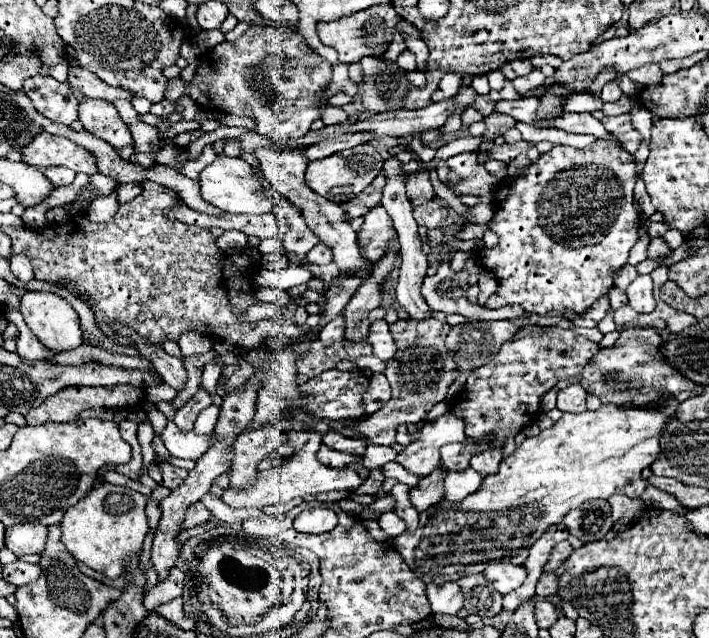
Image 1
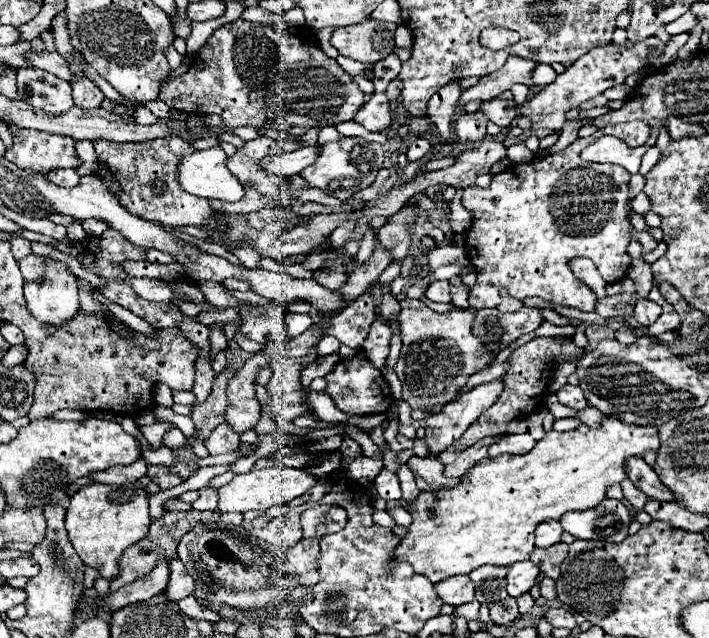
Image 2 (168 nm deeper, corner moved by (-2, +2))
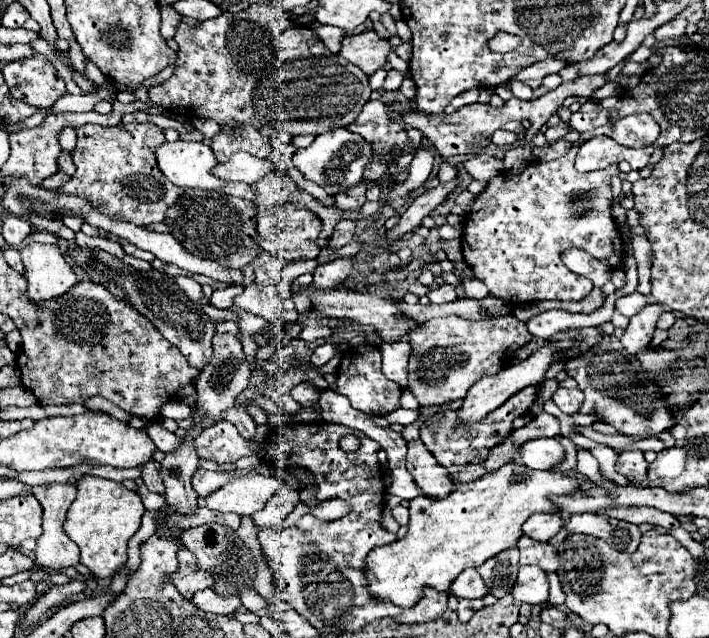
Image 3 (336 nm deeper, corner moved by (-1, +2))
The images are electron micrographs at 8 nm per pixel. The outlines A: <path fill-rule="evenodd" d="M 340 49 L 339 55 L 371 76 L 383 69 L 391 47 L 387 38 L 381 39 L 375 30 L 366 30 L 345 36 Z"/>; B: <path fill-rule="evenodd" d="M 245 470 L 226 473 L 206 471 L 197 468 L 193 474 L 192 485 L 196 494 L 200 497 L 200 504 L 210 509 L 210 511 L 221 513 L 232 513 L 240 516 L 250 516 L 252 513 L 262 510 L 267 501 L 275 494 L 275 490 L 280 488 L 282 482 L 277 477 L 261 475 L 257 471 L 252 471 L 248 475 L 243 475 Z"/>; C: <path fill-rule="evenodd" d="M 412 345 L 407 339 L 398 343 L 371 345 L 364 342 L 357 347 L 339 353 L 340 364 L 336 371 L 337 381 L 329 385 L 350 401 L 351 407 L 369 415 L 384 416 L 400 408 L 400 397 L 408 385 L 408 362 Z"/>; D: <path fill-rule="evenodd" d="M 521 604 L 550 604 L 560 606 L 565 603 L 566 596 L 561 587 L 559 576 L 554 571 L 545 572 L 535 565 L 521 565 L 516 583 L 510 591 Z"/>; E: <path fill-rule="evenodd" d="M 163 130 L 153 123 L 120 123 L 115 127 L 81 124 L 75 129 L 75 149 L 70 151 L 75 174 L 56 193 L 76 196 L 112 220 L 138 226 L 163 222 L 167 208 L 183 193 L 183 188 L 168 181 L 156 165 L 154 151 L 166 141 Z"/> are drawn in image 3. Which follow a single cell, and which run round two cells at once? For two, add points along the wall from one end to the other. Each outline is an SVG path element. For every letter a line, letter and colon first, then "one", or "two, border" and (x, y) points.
A: one
B: two, border (242, 475), (232, 476), (213, 492), (209, 492), (201, 499)
C: two, border (378, 345), (381, 357), (381, 371), (390, 380), (393, 380), (404, 389)
D: two, border (546, 572), (545, 576), (549, 584), (548, 603)
E: one

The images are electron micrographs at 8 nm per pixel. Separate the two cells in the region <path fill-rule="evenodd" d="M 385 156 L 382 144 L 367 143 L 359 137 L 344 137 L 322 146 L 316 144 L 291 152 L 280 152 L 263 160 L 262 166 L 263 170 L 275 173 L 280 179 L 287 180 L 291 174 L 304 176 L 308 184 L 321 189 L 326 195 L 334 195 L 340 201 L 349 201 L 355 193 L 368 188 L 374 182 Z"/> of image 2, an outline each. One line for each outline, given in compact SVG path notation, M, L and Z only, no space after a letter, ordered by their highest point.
M344 137L320 146L318 160L302 169L299 175L304 176L308 184L321 189L326 195L334 195L340 201L349 201L355 193L368 188L374 182L385 156L382 144L367 143L359 137Z
M320 145L302 147L291 152L280 152L278 155L263 160L263 170L275 173L280 179L287 180L291 174L300 174L320 157Z

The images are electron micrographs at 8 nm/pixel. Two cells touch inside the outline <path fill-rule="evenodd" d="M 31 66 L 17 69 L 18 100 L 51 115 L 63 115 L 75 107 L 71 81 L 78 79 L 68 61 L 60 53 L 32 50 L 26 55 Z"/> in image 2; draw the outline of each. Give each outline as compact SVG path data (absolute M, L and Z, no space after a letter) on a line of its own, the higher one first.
M31 49L26 57L31 66L42 69L43 71L48 71L48 73L52 73L56 75L56 77L60 77L60 79L64 79L68 82L78 79L78 75L72 73L71 66L68 61L60 55L60 53L49 53L49 51L46 50L36 51Z
M37 67L17 69L18 100L51 115L75 107L71 82Z

